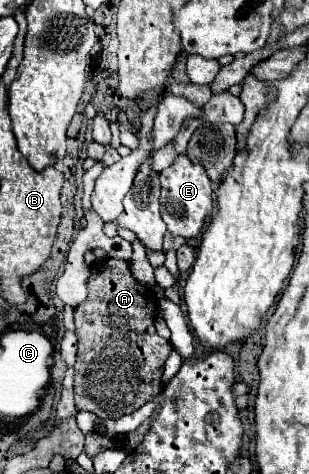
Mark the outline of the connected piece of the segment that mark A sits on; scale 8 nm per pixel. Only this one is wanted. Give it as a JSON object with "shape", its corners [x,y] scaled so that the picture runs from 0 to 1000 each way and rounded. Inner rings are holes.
{"shape":[[[340,544],[294,557],[282,612],[282,633],[243,650],[243,705],[256,717],[243,852],[249,865],[301,869],[327,886],[379,886],[521,831],[528,768],[560,734],[502,700],[502,620],[424,582],[405,549]]]}

